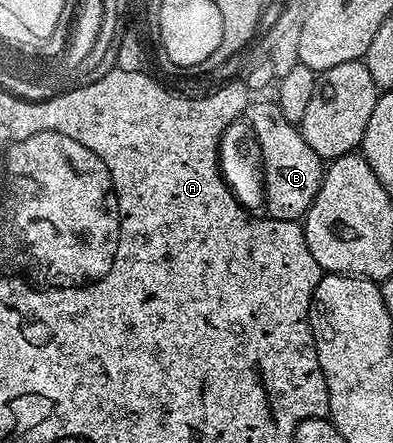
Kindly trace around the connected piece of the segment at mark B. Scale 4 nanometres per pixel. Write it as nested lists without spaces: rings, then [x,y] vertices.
[[[254,99],[247,109],[247,121],[254,128],[262,148],[262,166],[265,171],[264,211],[275,220],[300,221],[305,211],[319,194],[326,165],[319,154],[307,146],[298,125],[283,118],[283,110],[272,99]]]

